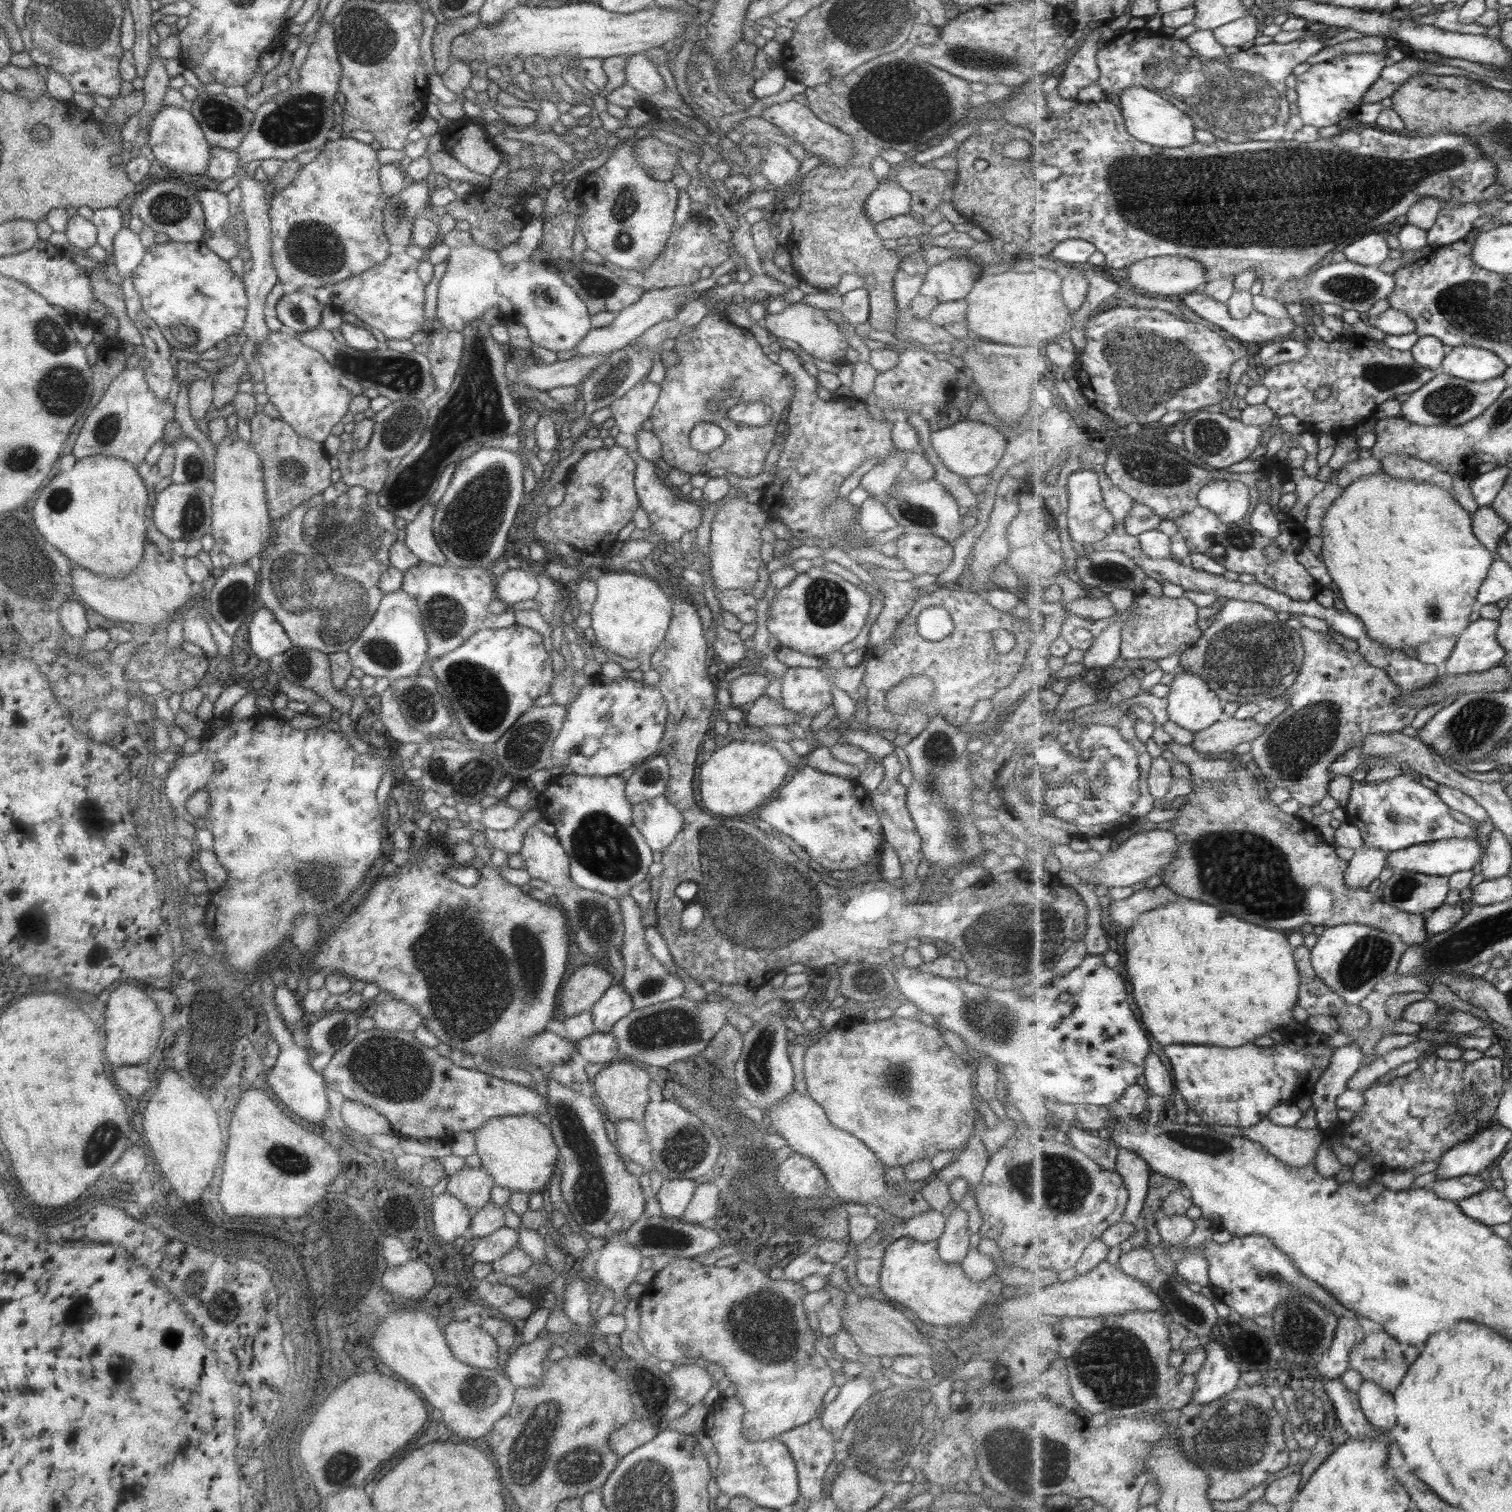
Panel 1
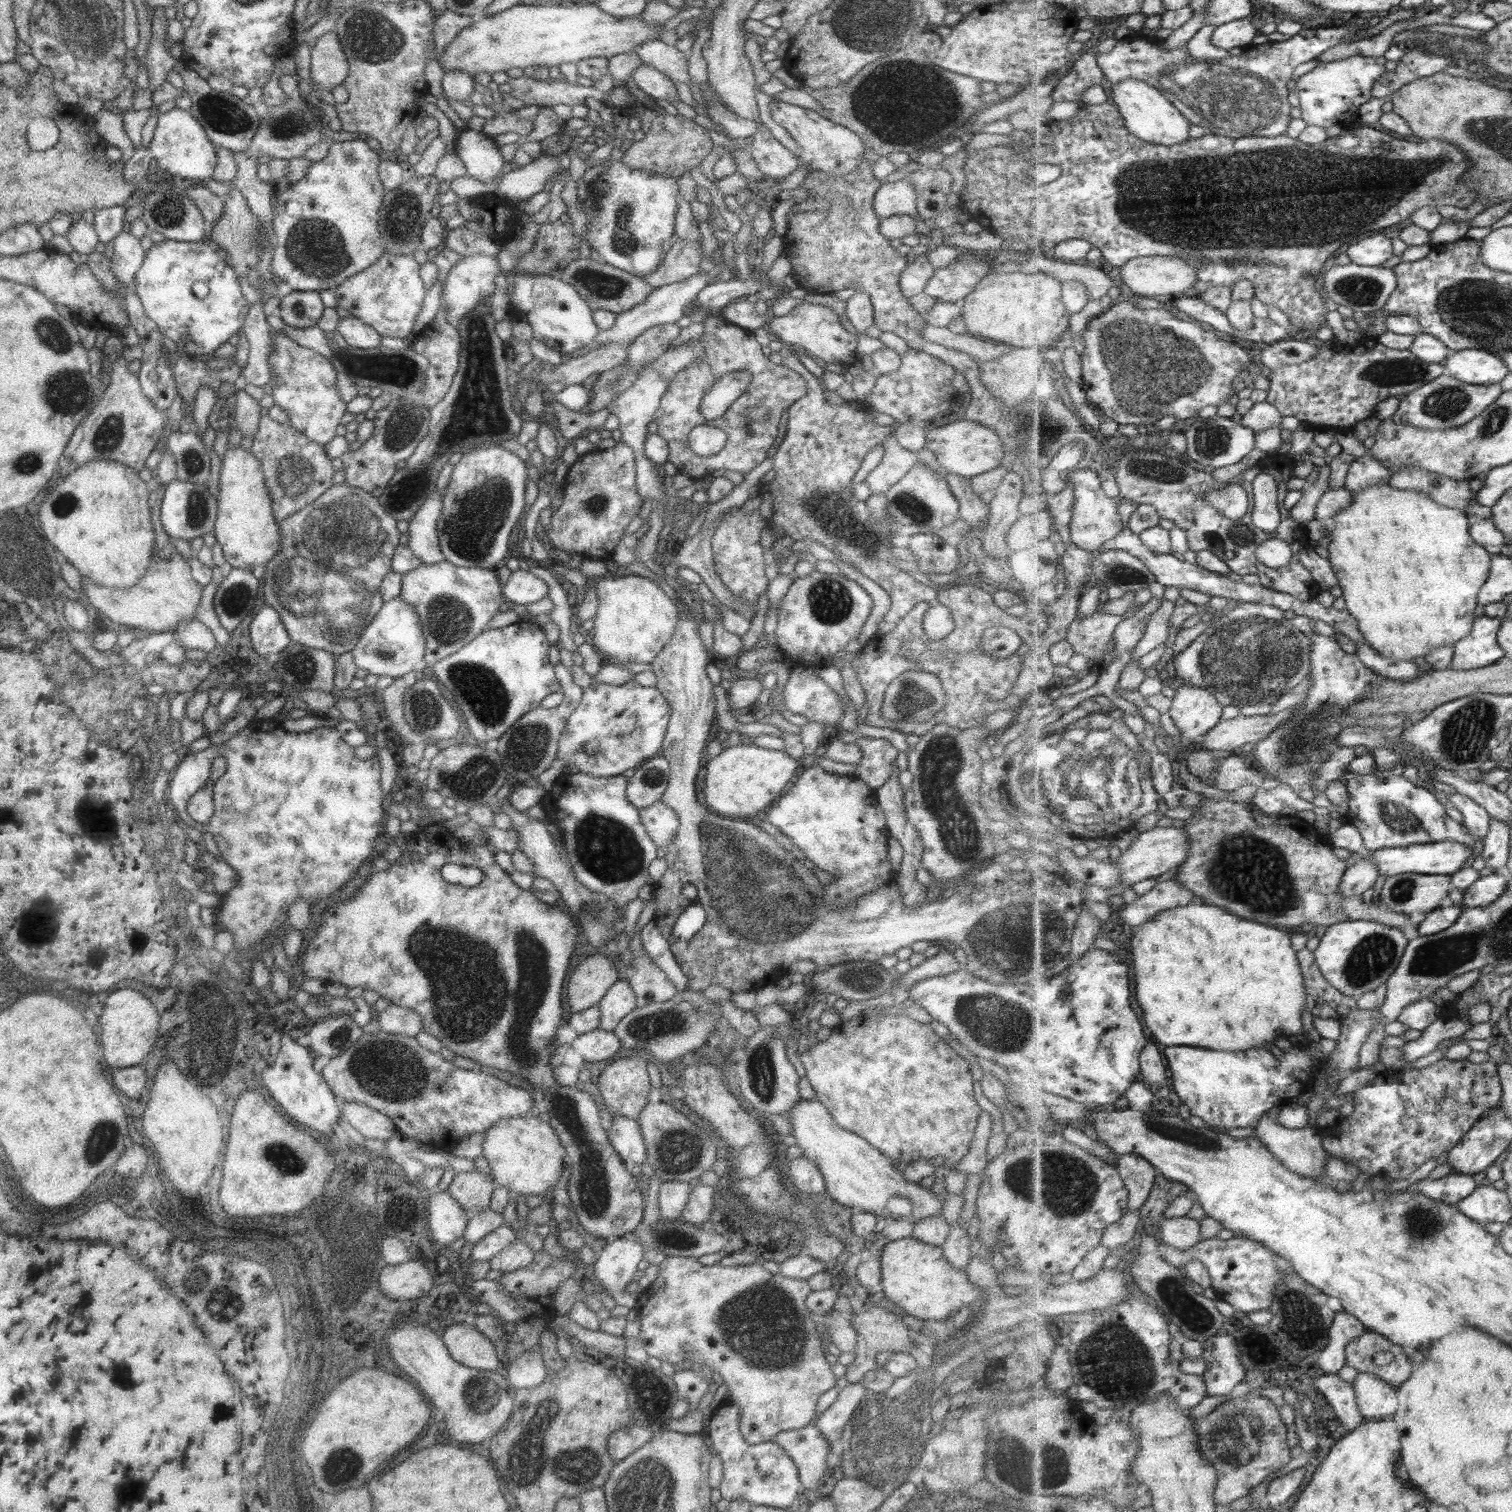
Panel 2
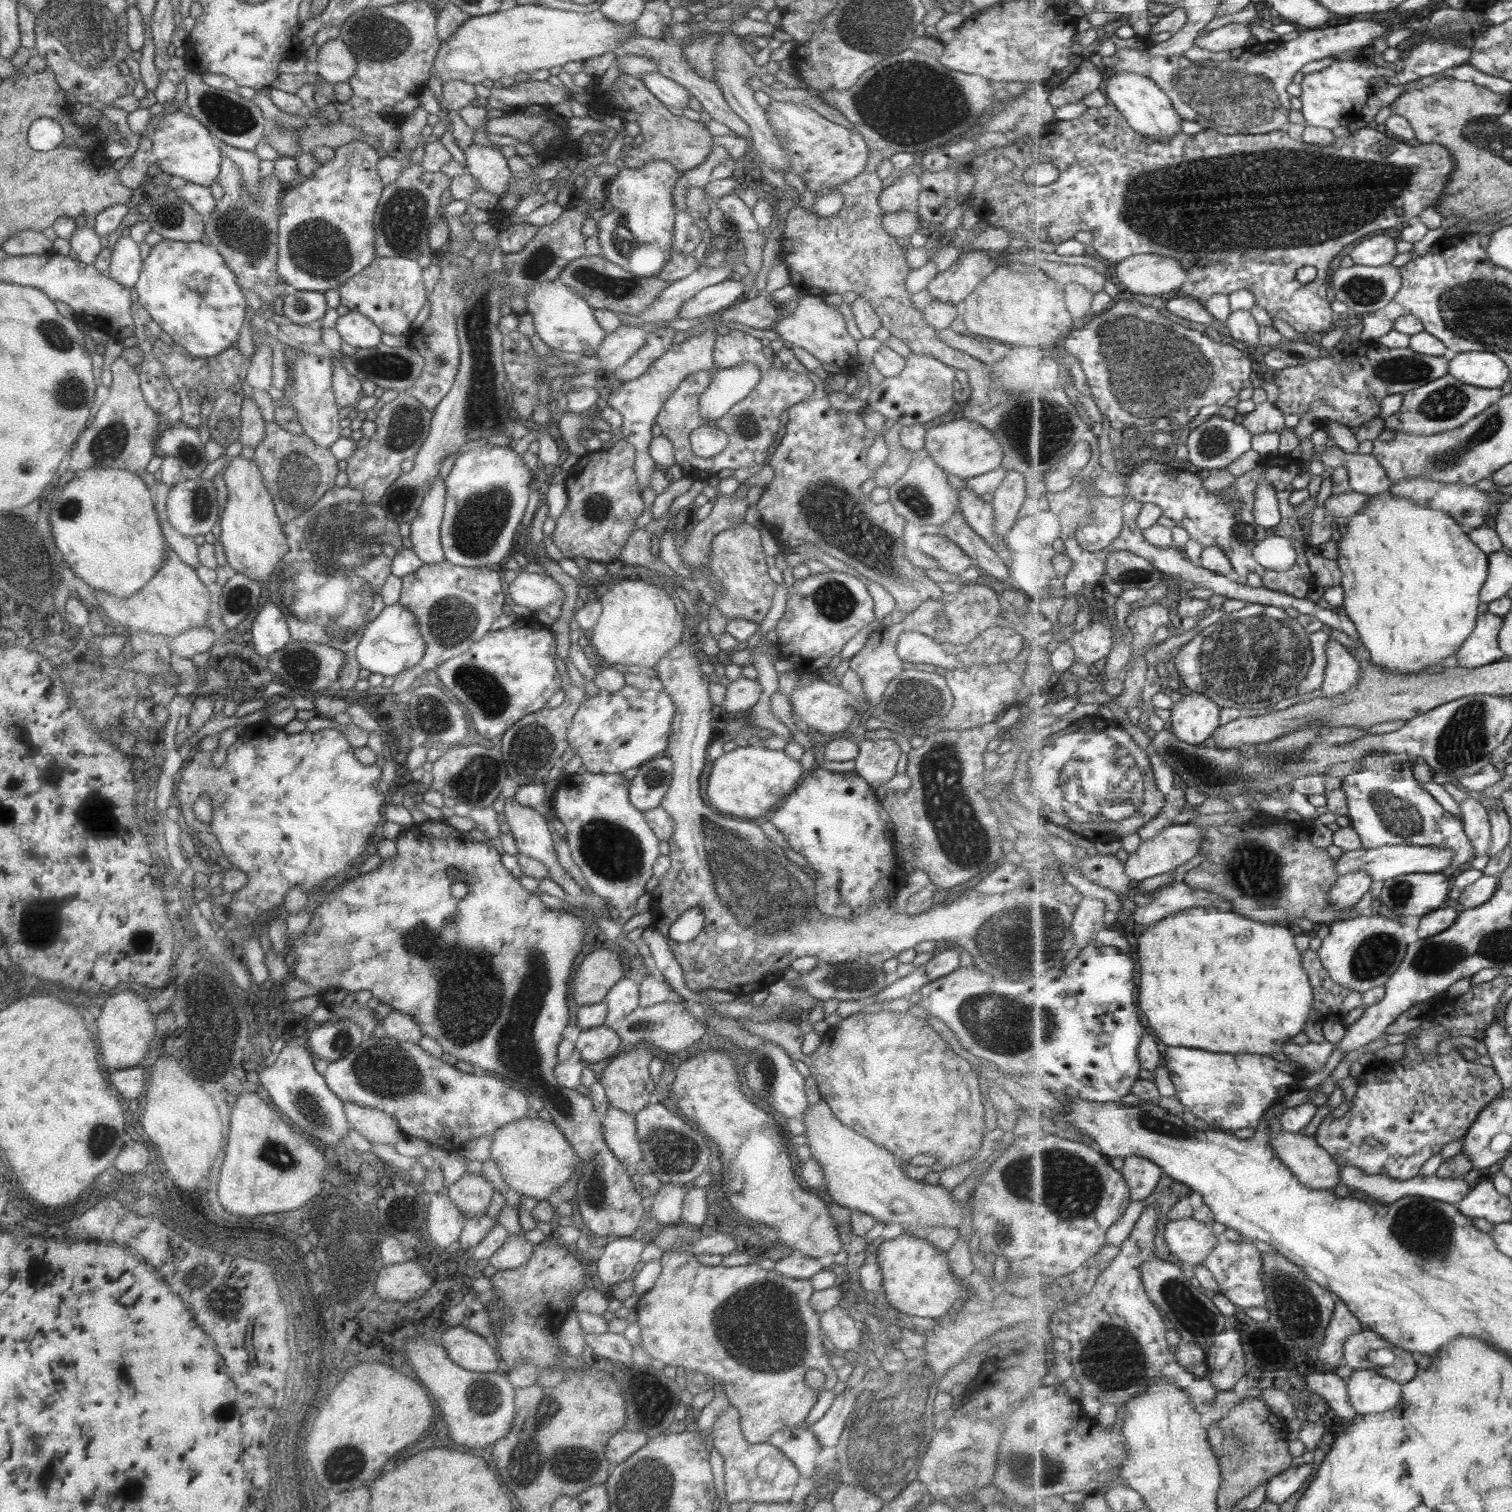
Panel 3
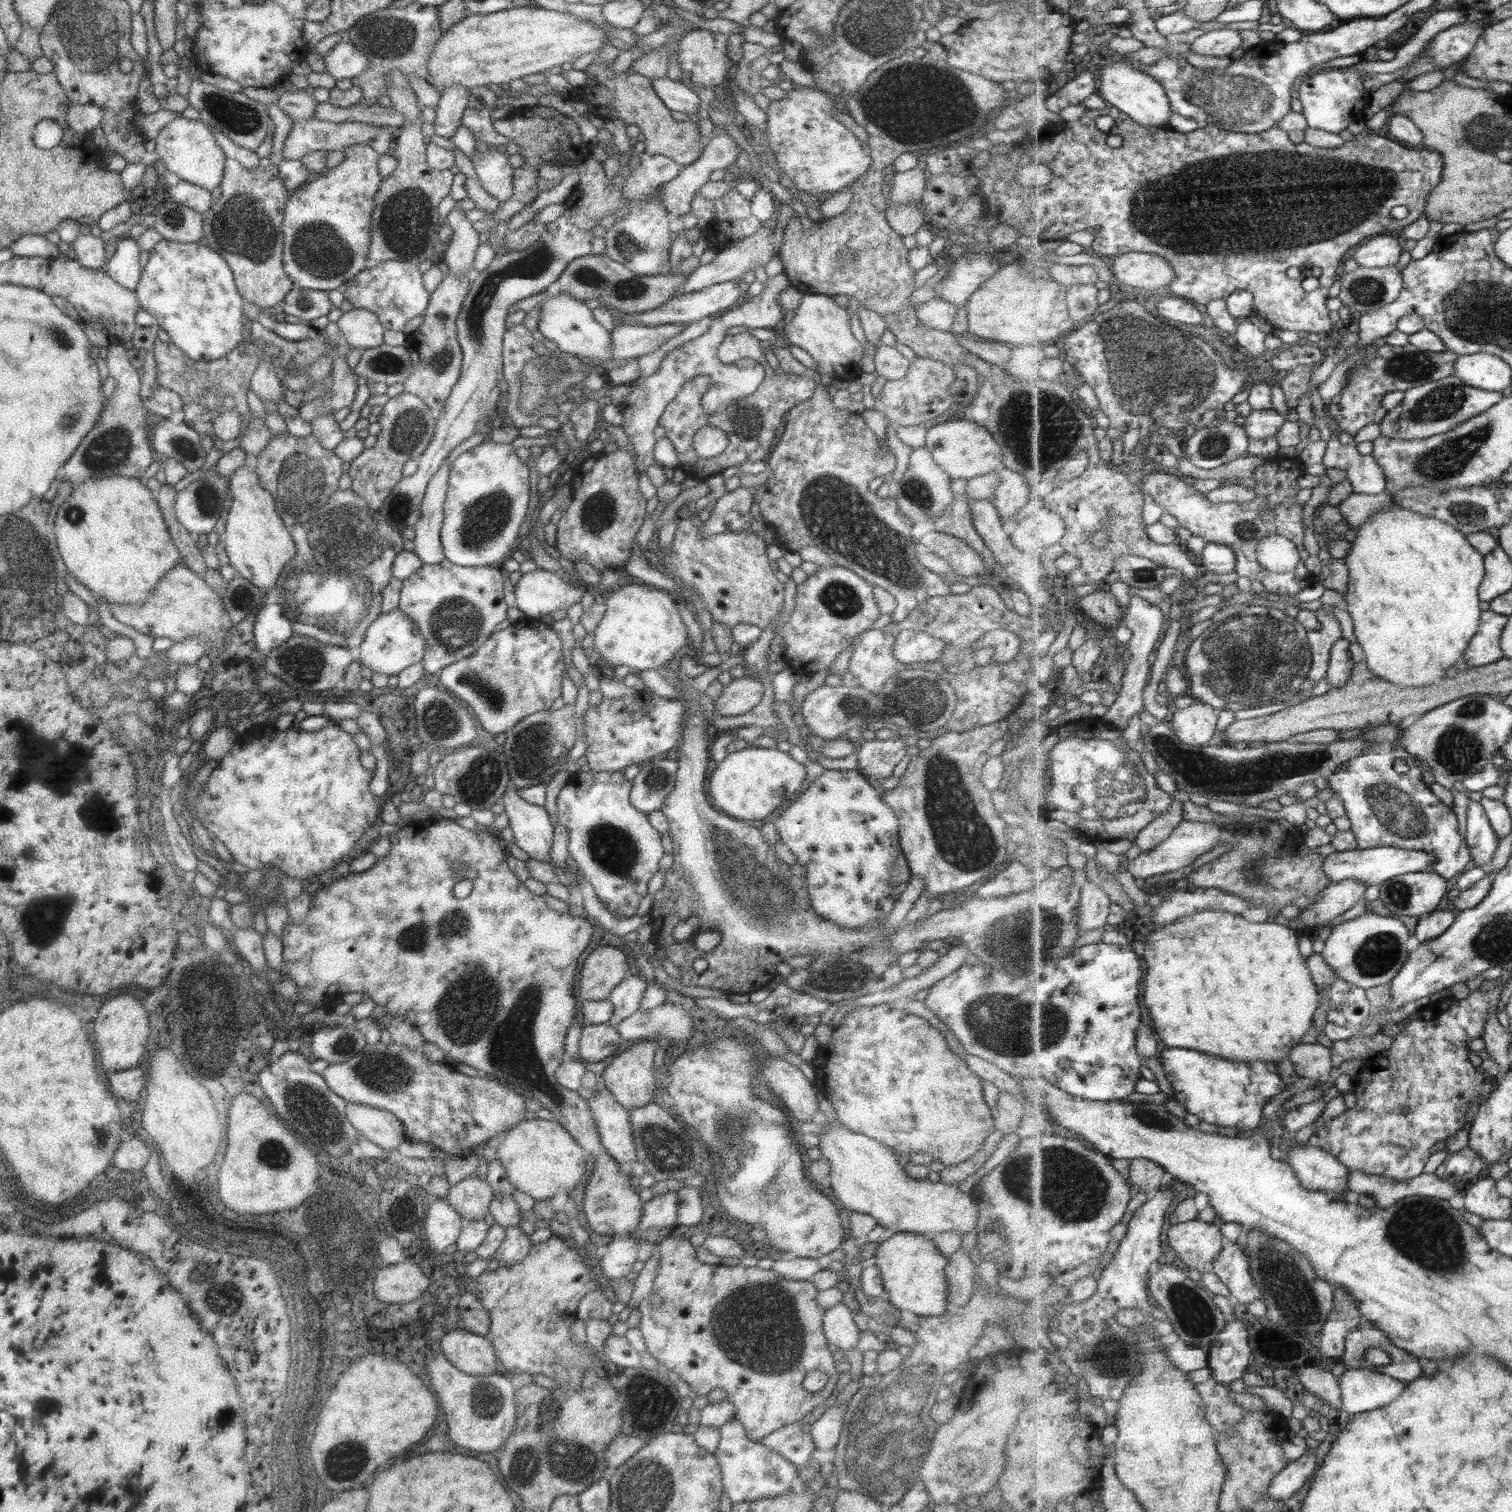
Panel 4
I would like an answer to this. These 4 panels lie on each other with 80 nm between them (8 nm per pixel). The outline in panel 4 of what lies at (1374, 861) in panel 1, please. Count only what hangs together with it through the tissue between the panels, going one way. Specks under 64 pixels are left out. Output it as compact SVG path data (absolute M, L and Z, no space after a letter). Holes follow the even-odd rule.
M1356 878L1331 883L1322 890L1310 908L1300 910L1298 914L1299 925L1290 924L1303 932L1308 927L1319 927L1329 924L1335 916L1345 914L1351 910L1359 900L1363 900L1367 885Z

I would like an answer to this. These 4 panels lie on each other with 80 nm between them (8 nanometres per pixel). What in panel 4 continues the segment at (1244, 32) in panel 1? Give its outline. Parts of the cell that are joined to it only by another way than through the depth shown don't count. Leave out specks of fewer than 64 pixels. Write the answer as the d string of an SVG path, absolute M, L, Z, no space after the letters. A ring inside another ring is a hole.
M1229 28L1213 30L1194 40L1190 54L1229 56L1237 48L1241 48L1241 44L1243 44L1243 38L1239 30L1229 30Z

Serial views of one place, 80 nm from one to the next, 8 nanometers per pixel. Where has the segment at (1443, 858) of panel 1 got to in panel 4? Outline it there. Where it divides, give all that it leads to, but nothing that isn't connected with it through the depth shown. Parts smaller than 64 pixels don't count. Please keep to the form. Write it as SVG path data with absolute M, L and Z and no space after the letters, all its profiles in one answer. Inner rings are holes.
M1380 846L1372 849L1346 850L1345 852L1335 851L1326 856L1324 862L1325 874L1333 883L1356 878L1367 886L1380 885L1390 878L1409 874L1412 872L1429 872L1436 863L1436 856L1423 852L1422 850L1407 850L1393 846Z

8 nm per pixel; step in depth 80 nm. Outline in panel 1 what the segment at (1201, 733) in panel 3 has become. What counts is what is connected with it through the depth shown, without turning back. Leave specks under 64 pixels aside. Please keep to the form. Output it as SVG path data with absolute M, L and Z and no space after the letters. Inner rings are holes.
M1175 670L1167 697L1170 719L1193 733L1203 731L1225 717L1223 708L1226 701L1221 700L1212 687L1199 674L1193 674L1192 671Z

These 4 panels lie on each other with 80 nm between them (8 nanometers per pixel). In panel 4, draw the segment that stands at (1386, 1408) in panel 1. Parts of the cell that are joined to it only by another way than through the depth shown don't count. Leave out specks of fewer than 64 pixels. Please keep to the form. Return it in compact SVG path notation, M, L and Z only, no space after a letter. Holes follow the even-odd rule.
M1348 1367L1340 1376L1342 1411L1351 1416L1381 1410L1397 1401L1406 1382L1379 1370Z

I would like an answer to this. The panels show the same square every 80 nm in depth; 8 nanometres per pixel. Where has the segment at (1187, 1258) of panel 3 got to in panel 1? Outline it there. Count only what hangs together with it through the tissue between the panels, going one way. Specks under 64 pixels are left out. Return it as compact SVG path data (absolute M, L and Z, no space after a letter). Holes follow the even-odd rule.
M1162 1210L1155 1214L1155 1224L1163 1242L1173 1247L1183 1247L1185 1240L1195 1232L1195 1222L1191 1218Z

